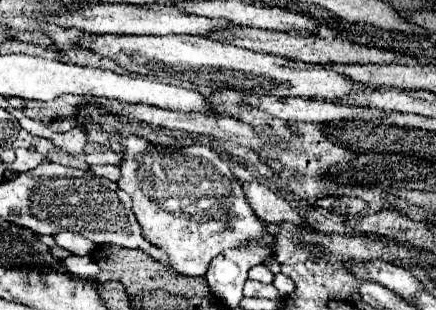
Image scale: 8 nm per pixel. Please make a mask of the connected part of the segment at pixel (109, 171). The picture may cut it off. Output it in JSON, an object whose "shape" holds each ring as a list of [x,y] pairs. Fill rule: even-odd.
{"shape":[[[88,166],[88,170],[90,170],[94,176],[108,178],[108,180],[112,180],[112,182],[120,178],[120,168],[118,168],[118,166]]]}

